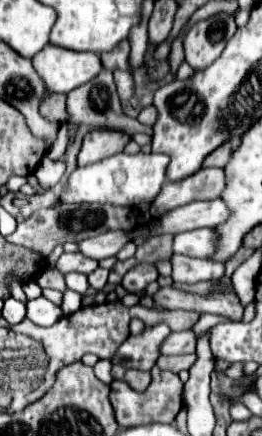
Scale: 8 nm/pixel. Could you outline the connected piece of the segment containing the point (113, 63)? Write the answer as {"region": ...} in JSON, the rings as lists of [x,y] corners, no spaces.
{"region":[[[122,41],[122,45],[118,45],[118,49],[112,49],[110,53],[102,53],[100,59],[102,59],[104,69],[110,69],[110,71],[122,69],[130,73],[134,71],[134,67],[130,65],[130,43],[128,41]]]}

